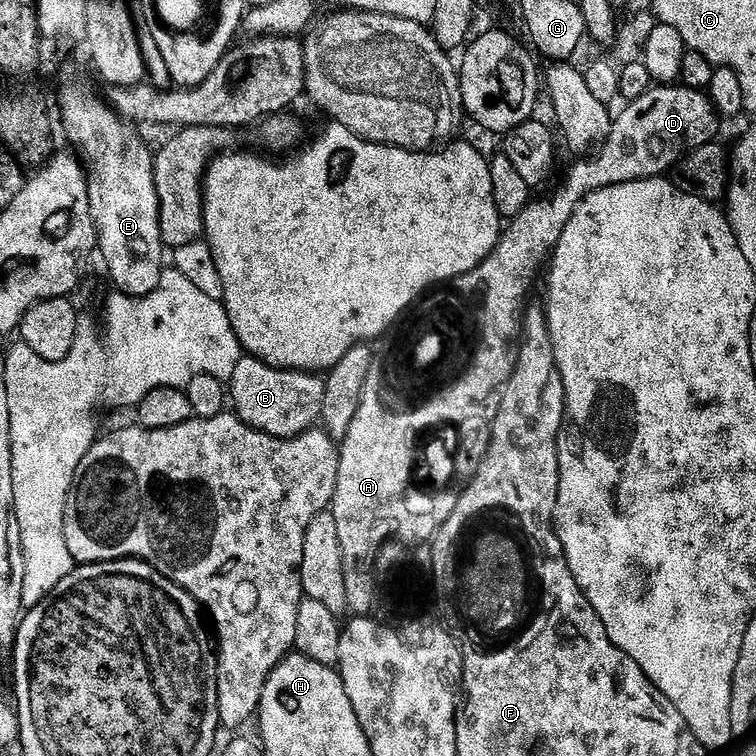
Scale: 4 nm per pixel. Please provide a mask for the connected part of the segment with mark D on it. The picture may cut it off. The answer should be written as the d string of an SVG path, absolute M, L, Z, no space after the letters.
M652 86L640 98L632 103L625 103L624 109L612 121L612 128L608 132L603 144L599 145L595 153L596 160L592 158L580 158L576 165L568 172L564 185L553 196L545 200L533 199L503 229L500 241L494 251L480 263L480 270L475 275L468 276L464 280L464 288L480 288L484 292L484 304L488 304L488 340L496 344L496 340L506 340L513 343L521 335L522 317L529 303L528 295L536 284L536 275L545 271L550 257L555 253L558 242L575 214L576 207L584 197L591 192L597 192L610 186L618 186L626 182L638 182L639 180L654 180L671 173L676 165L684 157L689 156L694 150L698 150L703 144L713 143L716 136L716 120L718 113L712 104L712 99L707 91L696 88L676 88L677 86Z

